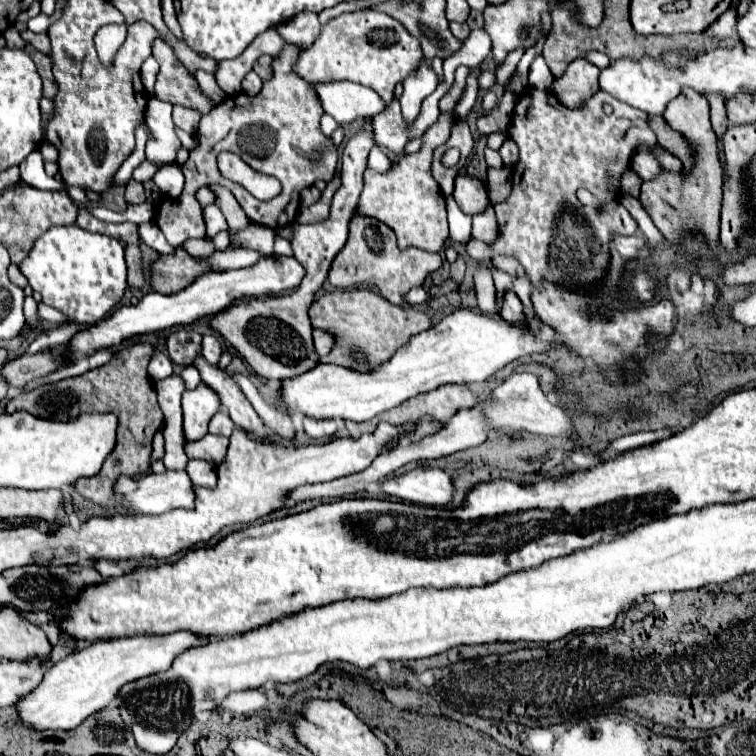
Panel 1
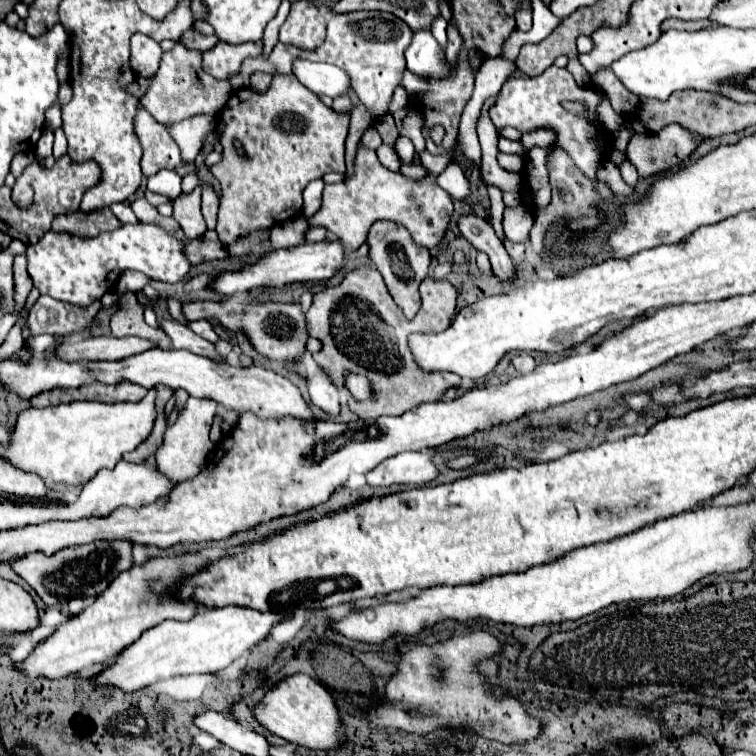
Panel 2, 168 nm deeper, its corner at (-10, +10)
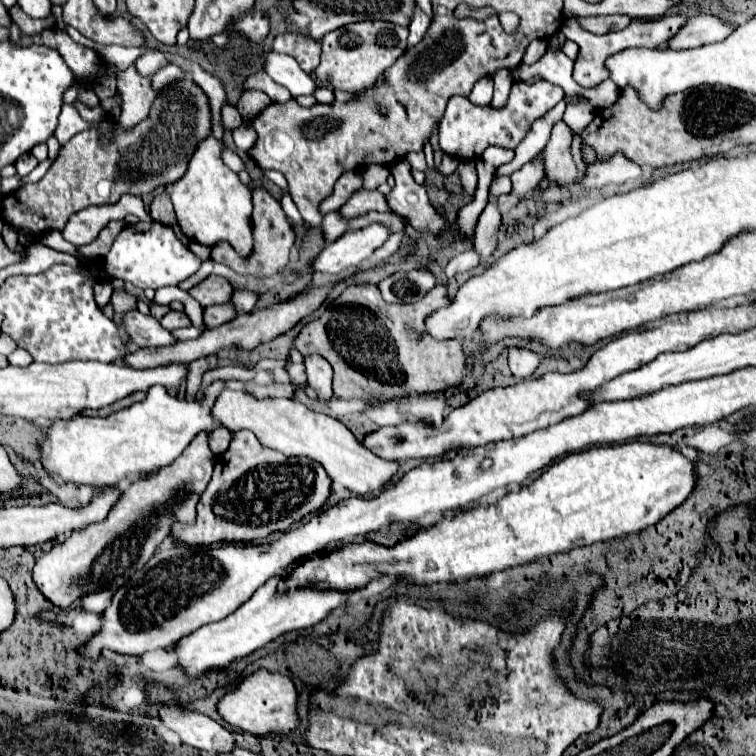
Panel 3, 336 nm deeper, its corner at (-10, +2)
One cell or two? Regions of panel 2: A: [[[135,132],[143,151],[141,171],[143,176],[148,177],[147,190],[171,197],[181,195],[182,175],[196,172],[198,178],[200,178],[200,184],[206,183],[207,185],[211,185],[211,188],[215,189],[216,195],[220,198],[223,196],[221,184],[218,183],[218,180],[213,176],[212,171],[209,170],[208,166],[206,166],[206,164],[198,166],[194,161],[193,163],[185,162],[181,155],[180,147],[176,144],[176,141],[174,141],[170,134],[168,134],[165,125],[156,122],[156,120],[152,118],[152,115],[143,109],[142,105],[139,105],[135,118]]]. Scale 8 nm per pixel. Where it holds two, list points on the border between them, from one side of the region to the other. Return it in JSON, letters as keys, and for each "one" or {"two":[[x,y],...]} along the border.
{"A":{"two":[[182,174],[174,169],[163,168],[148,177]]}}

